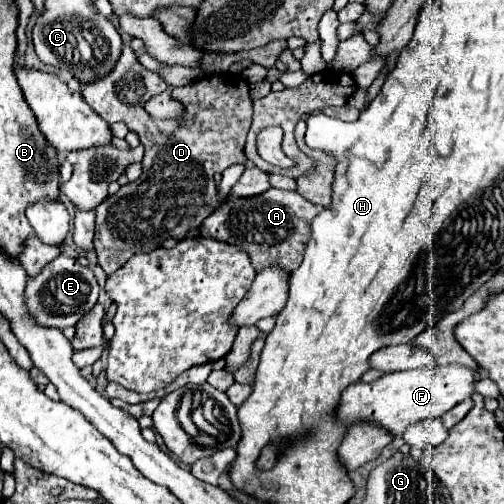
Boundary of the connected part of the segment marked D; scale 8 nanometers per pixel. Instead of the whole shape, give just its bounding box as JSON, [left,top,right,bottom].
[85,46,253,274]

